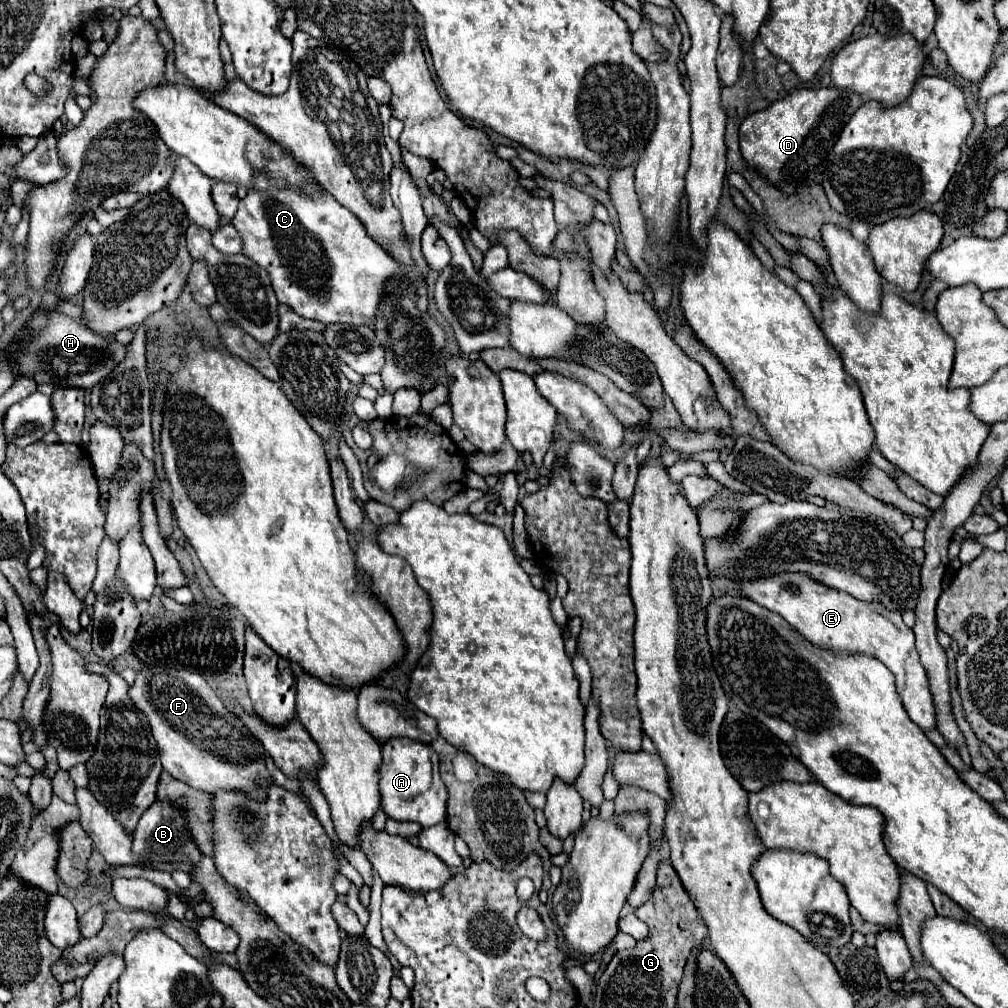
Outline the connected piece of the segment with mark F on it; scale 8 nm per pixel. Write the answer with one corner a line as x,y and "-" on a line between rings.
157,667
155,675
153,671
141,671
137,673
135,685
129,689
129,695
133,703
147,713
155,743
161,747
163,769
169,771
169,775
181,779
183,783
189,783
189,787
193,789
201,789
213,795
217,791
239,791
249,795
249,799
267,799
263,781
273,781
273,775
265,767
267,751
261,747
261,741
247,731
241,719
223,705
223,701
215,695
215,691
207,685
207,681
201,675
185,669
167,667

